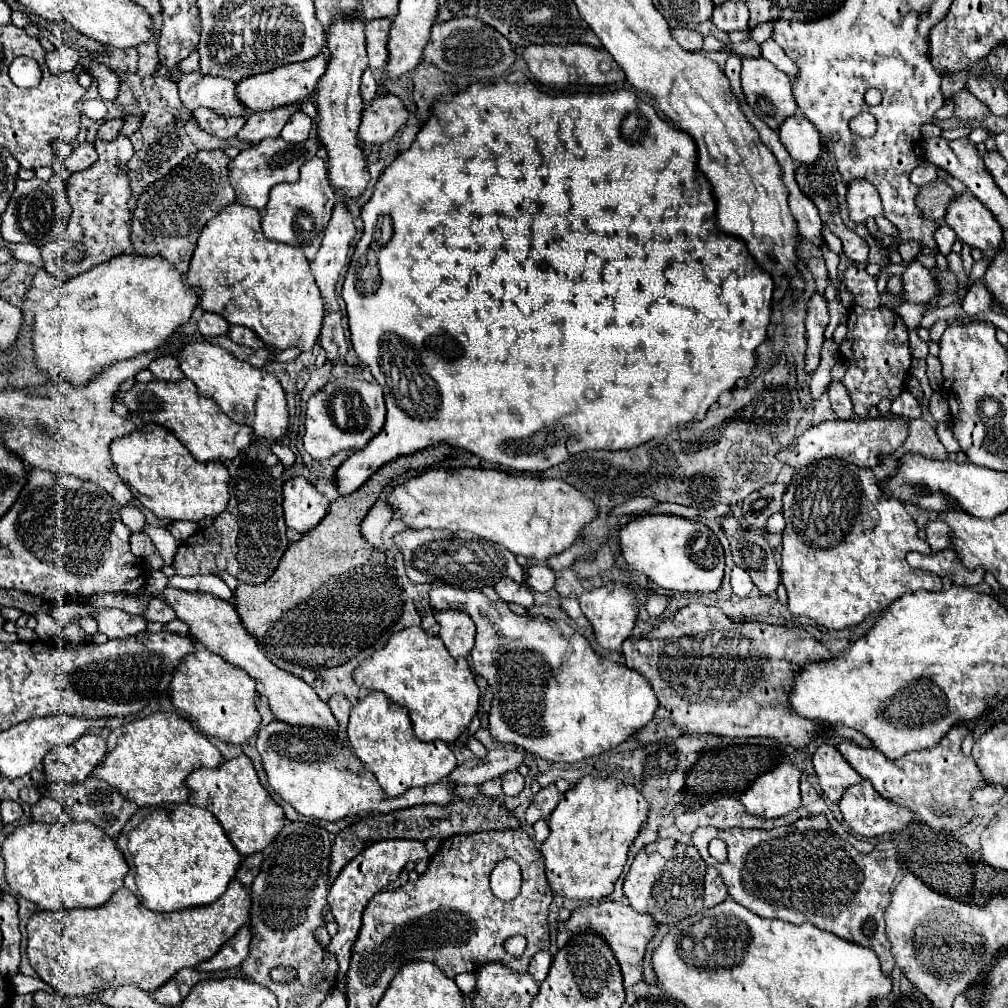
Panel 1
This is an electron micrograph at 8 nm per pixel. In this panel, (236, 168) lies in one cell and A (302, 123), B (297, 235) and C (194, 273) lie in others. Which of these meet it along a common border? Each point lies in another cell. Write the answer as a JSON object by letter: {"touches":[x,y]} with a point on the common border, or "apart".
{"A":{"touches":[292,143]},"B":{"touches":[287,182]},"C":{"touches":[248,206]}}

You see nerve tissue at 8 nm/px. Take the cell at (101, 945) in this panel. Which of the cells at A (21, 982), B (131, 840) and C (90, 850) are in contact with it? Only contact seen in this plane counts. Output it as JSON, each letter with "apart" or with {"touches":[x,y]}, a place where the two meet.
{"A":{"touches":[46,982]},"B":{"touches":[176,909]},"C":{"touches":[83,907]}}

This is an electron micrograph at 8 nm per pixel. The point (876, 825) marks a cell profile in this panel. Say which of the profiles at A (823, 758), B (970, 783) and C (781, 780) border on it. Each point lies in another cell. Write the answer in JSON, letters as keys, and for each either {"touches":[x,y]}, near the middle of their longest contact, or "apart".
{"A":{"touches":[849,788]},"B":{"touches":[889,799]},"C":"apart"}

